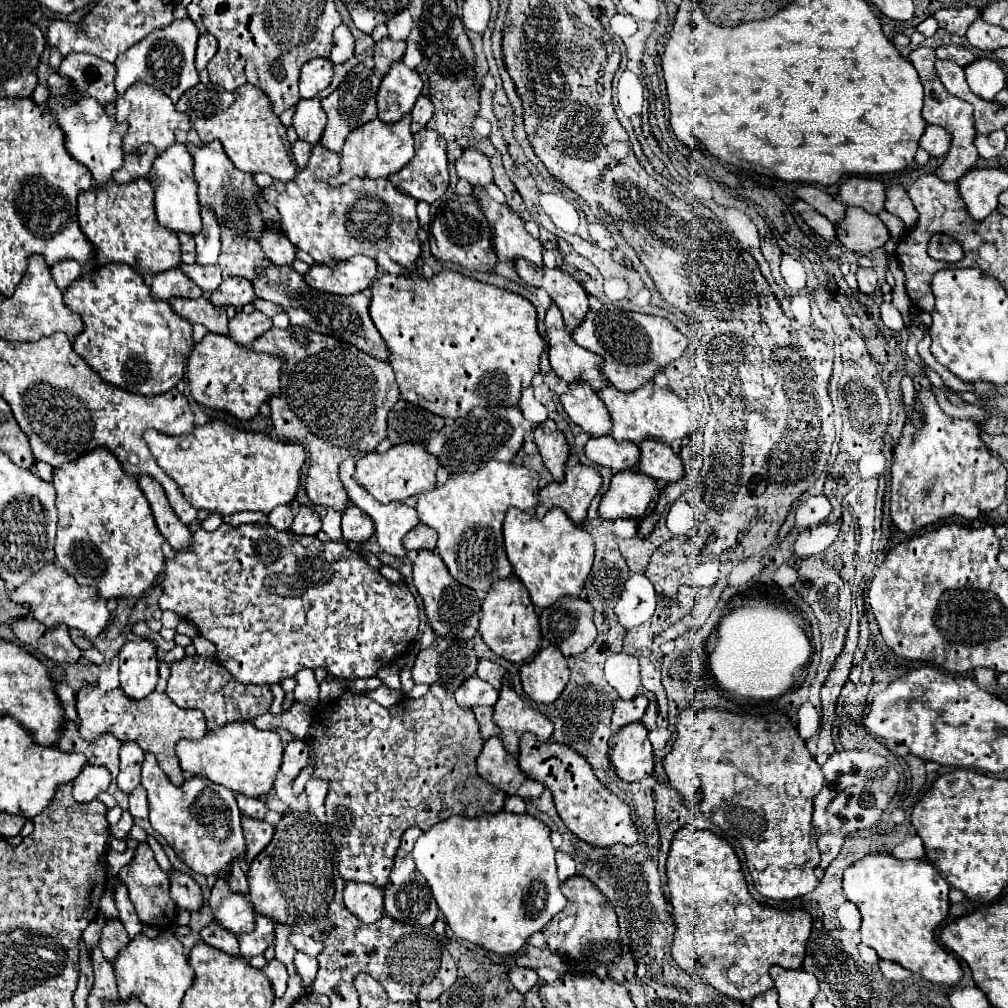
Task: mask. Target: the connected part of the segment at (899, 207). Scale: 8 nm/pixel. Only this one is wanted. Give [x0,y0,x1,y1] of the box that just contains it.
[886,185,918,229]

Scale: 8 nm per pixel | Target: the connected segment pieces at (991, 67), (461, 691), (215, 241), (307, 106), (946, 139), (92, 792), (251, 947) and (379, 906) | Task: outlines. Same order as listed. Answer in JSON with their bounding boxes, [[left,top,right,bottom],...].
[[964,59,1006,101],[456,677,498,709],[196,209,220,265],[294,99,326,145],[920,123,952,157],[74,765,112,803],[238,915,274,959],[344,883,384,923]]

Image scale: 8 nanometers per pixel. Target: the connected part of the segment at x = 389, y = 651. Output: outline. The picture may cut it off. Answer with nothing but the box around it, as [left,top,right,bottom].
[160,523,418,685]

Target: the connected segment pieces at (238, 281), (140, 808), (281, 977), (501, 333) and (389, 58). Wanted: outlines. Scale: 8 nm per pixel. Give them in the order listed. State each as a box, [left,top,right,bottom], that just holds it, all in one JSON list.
[[210,277,256,309],[128,787,148,819],[264,961,288,997],[370,271,544,419],[374,37,406,77]]

